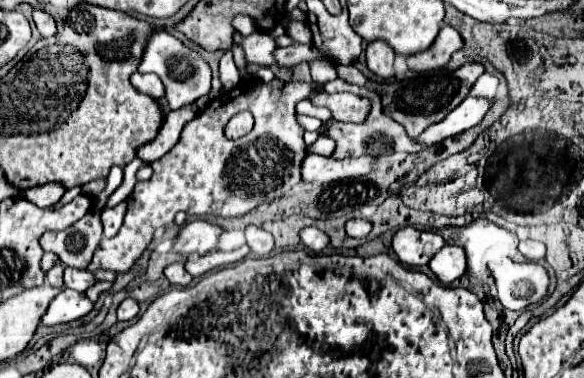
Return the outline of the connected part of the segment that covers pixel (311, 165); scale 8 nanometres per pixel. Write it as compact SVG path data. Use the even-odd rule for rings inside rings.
M309 154L301 162L301 180L315 184L315 182L335 182L343 178L357 178L369 172L371 162L373 162L371 156L333 160L327 156Z

